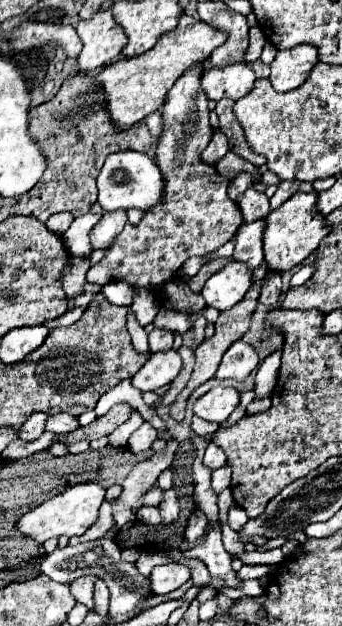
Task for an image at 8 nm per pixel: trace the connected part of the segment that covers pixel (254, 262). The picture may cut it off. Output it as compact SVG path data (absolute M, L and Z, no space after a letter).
M260 218L250 224L242 224L236 234L234 258L240 262L246 262L250 266L250 270L260 266L264 260L264 250L262 250L264 226L266 226L266 220Z

